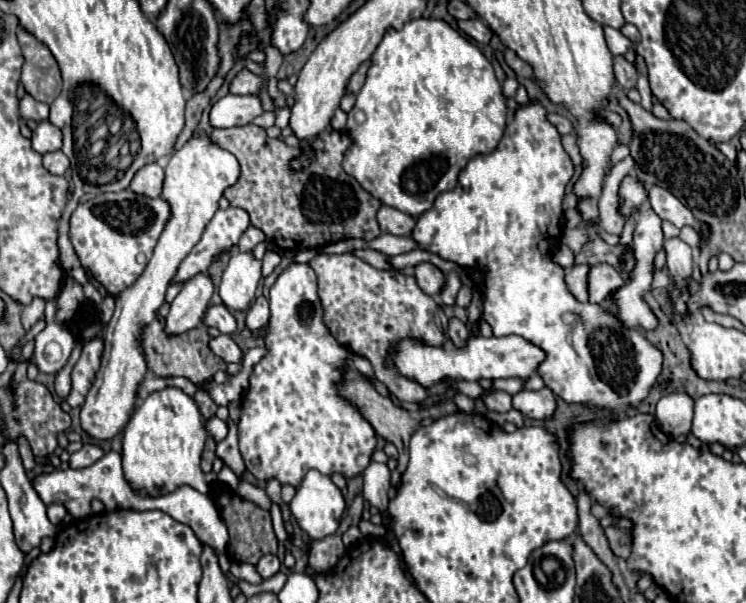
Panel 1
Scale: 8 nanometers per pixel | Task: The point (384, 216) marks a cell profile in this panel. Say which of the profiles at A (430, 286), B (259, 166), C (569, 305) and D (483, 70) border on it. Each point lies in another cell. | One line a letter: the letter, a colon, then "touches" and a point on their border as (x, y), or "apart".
A: apart
B: touches (377, 220)
C: touches (414, 226)
D: touches (399, 210)

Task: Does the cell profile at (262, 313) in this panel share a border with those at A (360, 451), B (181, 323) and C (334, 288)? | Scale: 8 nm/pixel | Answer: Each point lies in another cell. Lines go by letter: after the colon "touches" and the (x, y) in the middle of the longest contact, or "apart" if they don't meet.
A: touches (269, 312)
B: apart
C: apart

